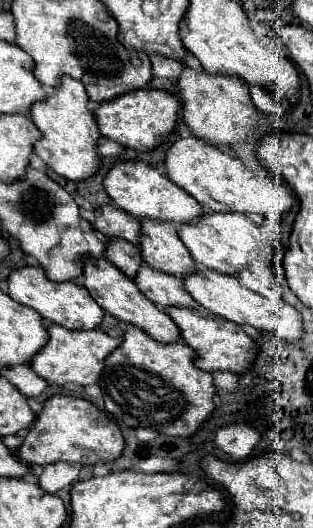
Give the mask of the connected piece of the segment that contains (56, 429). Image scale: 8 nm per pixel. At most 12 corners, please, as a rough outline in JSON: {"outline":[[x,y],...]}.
{"outline":[[53,395],[19,449],[25,463],[111,463],[125,439],[85,399]]}

